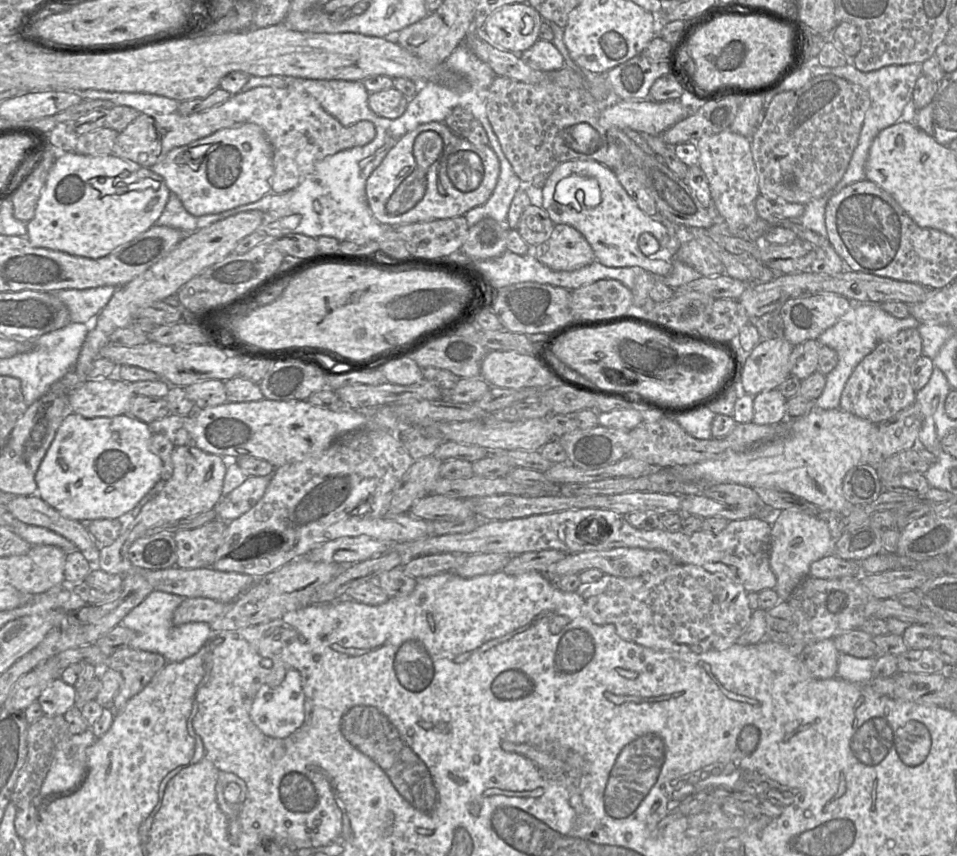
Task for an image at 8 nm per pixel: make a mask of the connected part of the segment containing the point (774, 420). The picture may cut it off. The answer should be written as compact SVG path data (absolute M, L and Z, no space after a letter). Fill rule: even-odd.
M778 389L764 391L753 397L753 419L758 425L779 424L787 417L787 399Z

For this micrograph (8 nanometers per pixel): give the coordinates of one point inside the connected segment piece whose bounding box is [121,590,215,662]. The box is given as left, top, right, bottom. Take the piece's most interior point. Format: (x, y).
(151, 620)

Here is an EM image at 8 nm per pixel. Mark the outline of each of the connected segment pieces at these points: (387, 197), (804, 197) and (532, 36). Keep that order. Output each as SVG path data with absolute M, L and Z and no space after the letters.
M431 122L405 134L366 182L366 197L374 218L384 227L464 216L491 197L500 174L500 161L490 145L474 145L455 134L445 122Z
M833 74L816 76L799 89L775 95L751 136L760 194L772 202L807 204L834 188L849 165L869 107L870 97L863 87Z
M513 3L494 11L486 20L483 30L486 39L495 47L521 57L539 39L544 19L528 3Z

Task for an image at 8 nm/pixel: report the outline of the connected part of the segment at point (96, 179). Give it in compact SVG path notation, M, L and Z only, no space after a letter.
M74 151L62 152L57 154L57 158L53 164L52 169L49 172L45 186L36 205L35 215L31 219L31 221L27 223L26 237L30 241L31 245L35 248L44 248L57 252L63 252L72 256L90 259L103 258L113 252L116 248L132 241L137 236L153 227L163 213L165 206L169 200L170 194L170 190L168 189L164 179L160 175L155 174L149 168L140 166L139 164L131 160L121 159L114 156L113 154L89 156L81 155Z

